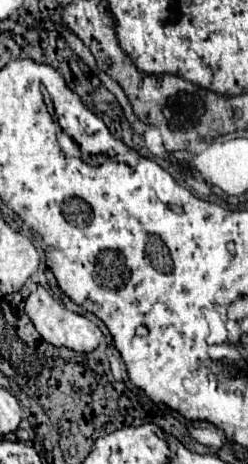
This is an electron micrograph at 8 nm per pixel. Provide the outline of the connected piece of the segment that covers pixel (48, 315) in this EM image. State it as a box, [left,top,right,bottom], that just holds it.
[25,287,103,353]

